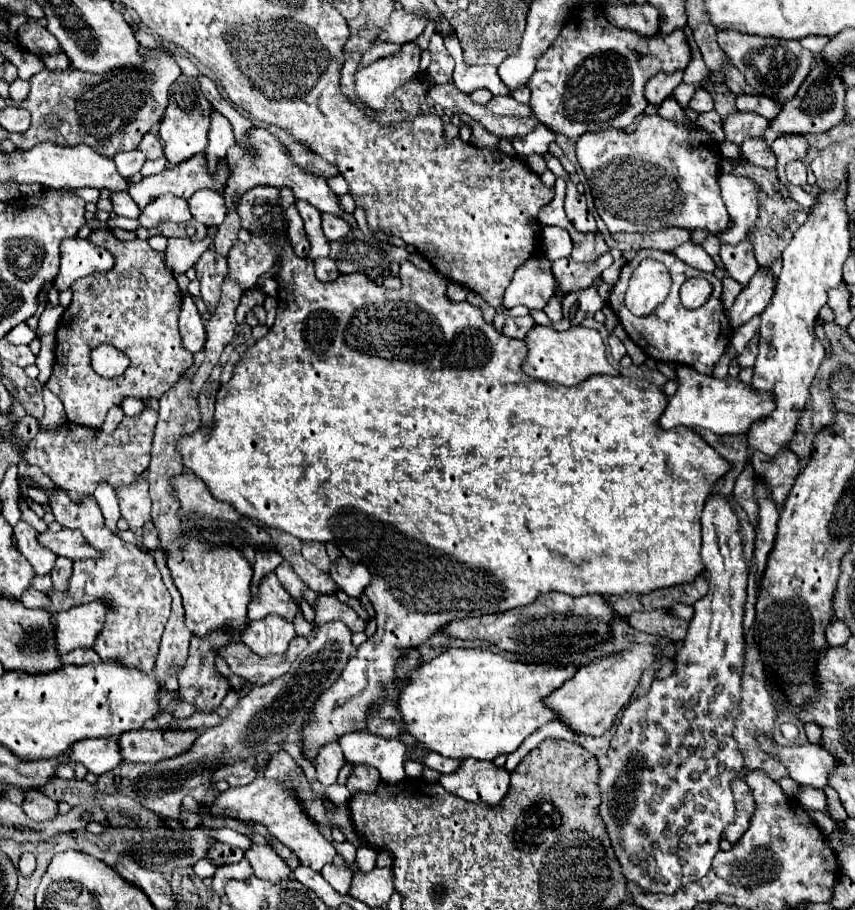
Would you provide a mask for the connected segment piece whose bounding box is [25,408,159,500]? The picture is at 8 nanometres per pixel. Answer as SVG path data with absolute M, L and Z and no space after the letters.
M145 408L141 416L125 416L113 434L65 422L55 430L41 430L33 440L29 440L25 446L25 460L39 466L59 488L67 490L73 500L93 494L101 480L107 480L113 488L127 486L149 468L157 418L155 410Z

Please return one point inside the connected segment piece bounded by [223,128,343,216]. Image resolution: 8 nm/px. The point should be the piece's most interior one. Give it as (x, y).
(263, 161)

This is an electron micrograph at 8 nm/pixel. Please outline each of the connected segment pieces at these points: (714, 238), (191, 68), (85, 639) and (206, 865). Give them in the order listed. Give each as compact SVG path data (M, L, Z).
M717 234L708 235L701 243L701 246L711 257L717 255L721 247L719 236Z
M173 54L173 56L175 56L175 60L179 60L179 68L181 68L183 74L187 74L187 76L197 76L197 74L201 74L201 72L197 70L197 66L195 66L189 58L183 58L181 54Z
M81 604L55 616L55 642L57 654L65 654L71 648L91 646L95 636L103 628L103 604Z
M199 860L197 864L195 864L195 872L197 872L197 876L199 878L207 878L207 876L213 876L215 872L217 872L217 868L219 868L221 864L217 864L217 862L209 862L209 860Z

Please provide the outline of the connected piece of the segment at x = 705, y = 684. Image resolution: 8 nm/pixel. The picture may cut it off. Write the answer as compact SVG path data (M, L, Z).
M711 496L705 504L703 516L701 516L701 526L703 526L703 546L701 546L701 558L705 564L705 576L709 580L709 592L705 598L695 602L695 616L689 622L689 632L683 640L683 646L679 648L677 656L675 656L675 664L677 670L673 672L673 676L665 678L665 680L655 680L651 690L633 700L625 710L623 710L623 718L617 724L617 734L611 740L611 748L609 748L609 766L601 772L599 778L599 792L601 792L601 816L603 822L607 826L611 844L615 848L617 860L621 862L623 874L627 880L635 880L643 890L647 892L663 892L663 894L671 894L677 888L681 888L683 884L689 884L691 880L699 880L703 878L709 870L711 870L711 862L715 858L715 854L719 852L719 840L723 838L723 828L727 824L731 824L731 820L735 818L735 804L733 804L733 796L731 796L731 780L735 780L739 776L739 772L743 770L743 756L739 756L739 748L735 744L735 738L731 736L731 728L735 726L735 718L739 716L739 704L741 704L741 670L743 670L743 652L745 652L745 638L743 638L743 614L745 614L745 602L747 602L747 564L743 560L743 544L741 544L741 536L739 536L739 520L737 514L731 510L729 498L725 496Z

